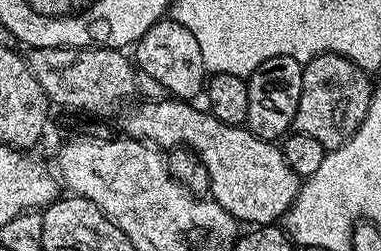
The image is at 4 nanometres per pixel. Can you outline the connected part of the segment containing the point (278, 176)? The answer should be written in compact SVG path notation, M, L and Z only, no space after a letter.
M169 97L166 99L158 99L155 101L136 101L140 103L136 103L133 107L128 107L125 109L124 112L120 115L120 127L125 136L130 139L139 139L149 145L155 145L157 148L160 149L171 149L173 147L187 147L189 151L192 152L196 158L202 161L202 165L204 166L207 178L212 178L209 181L208 187L210 190L211 198L215 199L218 205L222 205L222 209L226 209L226 213L230 213L233 215L241 224L244 225L272 225L275 224L277 221L283 220L284 216L287 215L288 210L291 209L292 203L296 199L296 194L300 191L300 185L302 179L297 175L295 171L293 171L290 165L287 163L287 159L284 156L283 150L275 142L266 140L266 139L259 139L254 132L249 131L247 126L241 125L235 127L234 125L226 125L226 121L218 121L214 118L213 115L209 115L207 110L201 109L200 111L193 105L191 102L188 101L181 101L175 97Z

